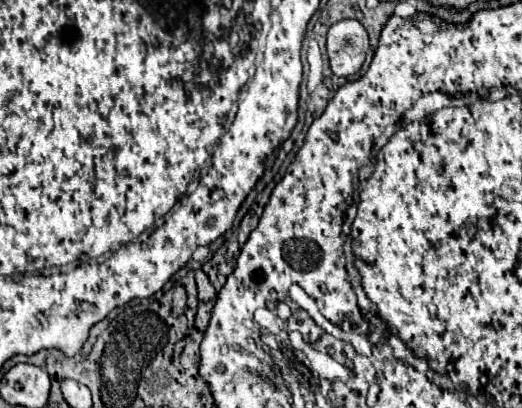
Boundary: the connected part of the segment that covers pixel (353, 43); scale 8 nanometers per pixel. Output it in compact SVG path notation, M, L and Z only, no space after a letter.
M344 19L328 29L326 47L334 75L348 77L360 71L364 63L368 51L368 33L358 19Z

